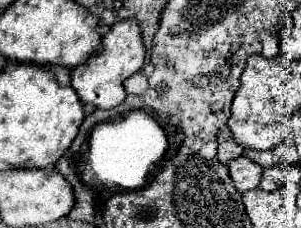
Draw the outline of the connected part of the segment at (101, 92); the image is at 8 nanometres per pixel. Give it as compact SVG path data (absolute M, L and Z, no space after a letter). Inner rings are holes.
M133 17L119 21L105 33L97 53L93 53L93 57L89 61L73 67L71 85L75 87L75 91L79 93L79 97L85 105L91 103L99 109L113 109L119 103L123 103L123 99L127 97L123 81L143 67L145 53L147 53L147 49L143 45L139 21Z

